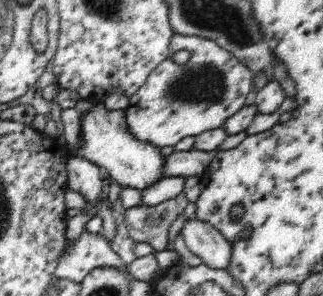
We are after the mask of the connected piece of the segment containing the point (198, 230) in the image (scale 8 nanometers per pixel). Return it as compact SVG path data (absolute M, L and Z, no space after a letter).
M187 218L178 235L183 239L187 250L193 256L202 258L205 265L214 269L227 266L230 244L211 224Z

